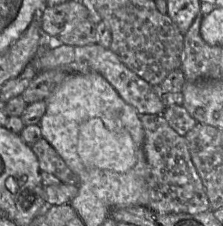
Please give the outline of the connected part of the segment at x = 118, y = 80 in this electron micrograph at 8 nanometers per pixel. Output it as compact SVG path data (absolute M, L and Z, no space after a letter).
M100 44L86 46L61 45L55 49L44 51L40 58L35 61L37 72L51 69L59 69L68 73L86 74L97 72L101 74L116 89L121 98L132 105L139 115L161 114L166 107L157 95L153 86L131 71L119 57L110 49L104 48Z

